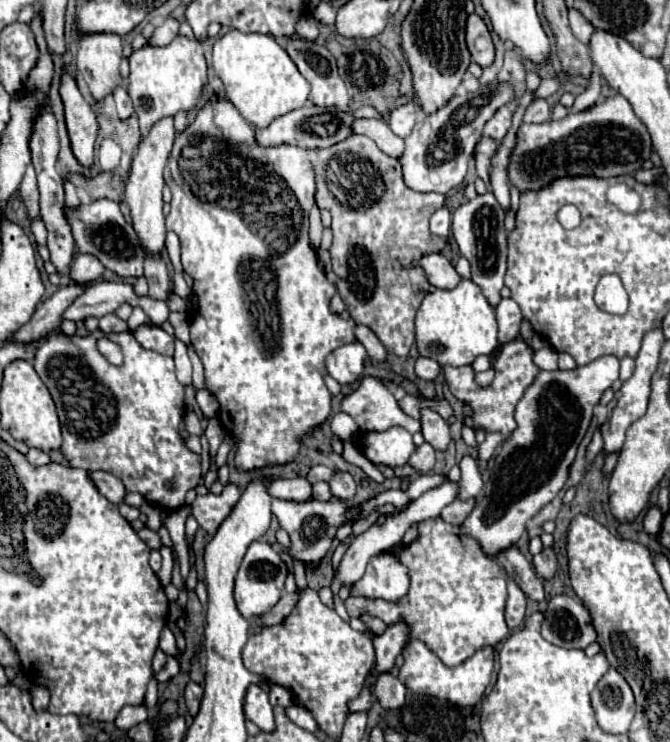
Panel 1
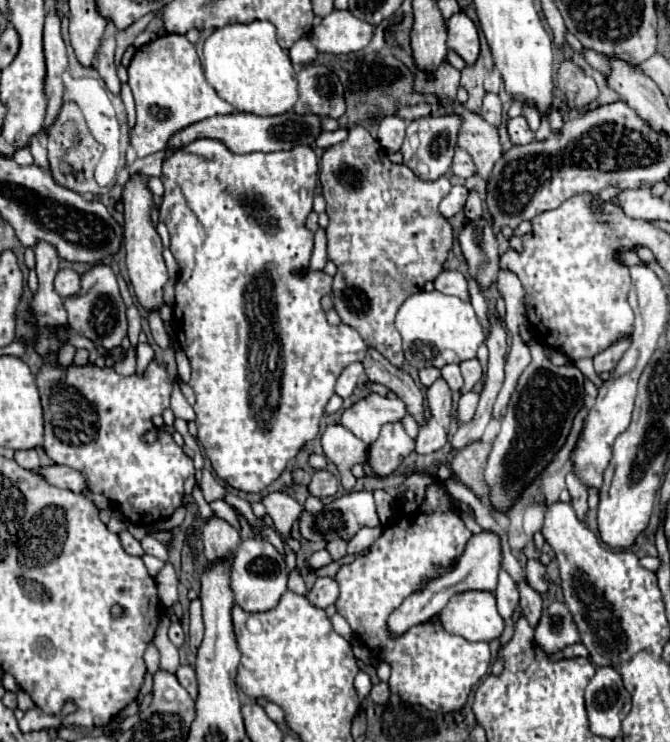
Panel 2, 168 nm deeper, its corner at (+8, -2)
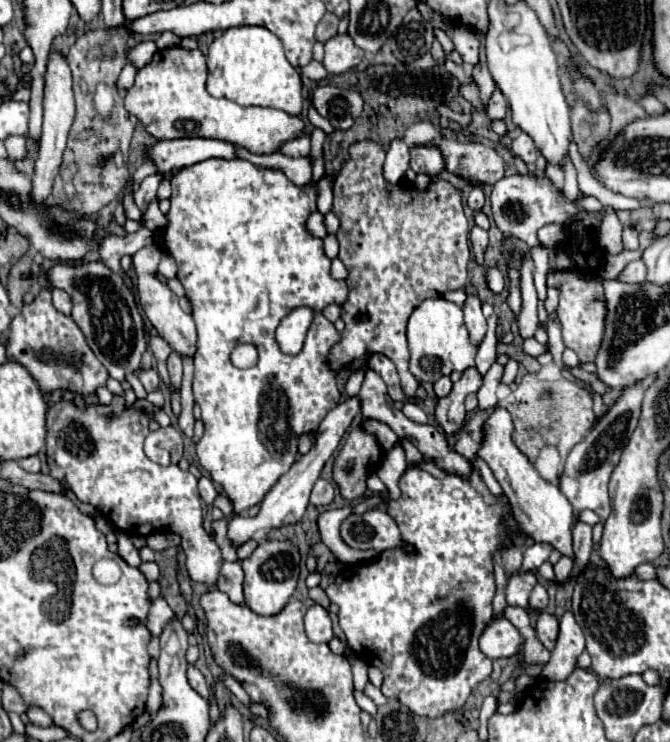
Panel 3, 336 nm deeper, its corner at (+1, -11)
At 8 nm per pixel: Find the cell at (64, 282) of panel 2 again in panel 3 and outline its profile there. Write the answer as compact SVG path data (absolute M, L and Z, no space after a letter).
M54 288L52 290L52 304L58 312L62 312L64 316L70 316L70 310L72 310L72 298L64 292L64 290L58 290Z

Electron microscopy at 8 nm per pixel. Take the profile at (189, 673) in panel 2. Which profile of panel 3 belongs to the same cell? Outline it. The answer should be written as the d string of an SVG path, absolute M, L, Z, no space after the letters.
M188 666L188 682L190 682L190 686L192 686L200 696L204 696L204 698L208 698L208 696L212 694L210 686L206 684L202 672L200 672L196 666Z

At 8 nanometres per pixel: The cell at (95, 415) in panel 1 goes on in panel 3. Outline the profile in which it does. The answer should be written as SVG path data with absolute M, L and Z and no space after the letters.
M114 396L110 406L88 406L84 412L74 406L74 402L60 400L48 410L46 416L46 456L50 476L60 480L64 488L72 490L80 502L88 502L98 512L102 512L120 532L128 532L128 536L148 536L156 532L174 532L182 538L182 548L186 552L186 568L194 582L216 586L220 576L222 552L214 542L212 534L204 530L202 518L202 504L198 494L198 480L190 474L180 470L178 466L160 466L150 462L142 450L144 438L148 436L148 422L152 420L154 406L148 400L136 400L130 408L126 406L122 396Z

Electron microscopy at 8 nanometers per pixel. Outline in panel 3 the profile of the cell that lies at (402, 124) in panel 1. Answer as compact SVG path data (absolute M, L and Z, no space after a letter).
M394 140L384 162L384 178L390 184L398 184L408 170L408 144L404 140Z

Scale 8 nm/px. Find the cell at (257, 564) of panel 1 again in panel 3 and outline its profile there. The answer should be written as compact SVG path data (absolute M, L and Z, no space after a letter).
M264 540L250 554L250 558L242 562L242 570L244 570L246 606L260 616L278 614L288 604L290 596L296 590L300 570L300 550L290 540Z

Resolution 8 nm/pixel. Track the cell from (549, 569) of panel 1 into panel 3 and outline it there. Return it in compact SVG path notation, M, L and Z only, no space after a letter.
M536 584L536 588L534 588L532 594L530 594L530 604L528 604L528 608L542 612L542 610L546 608L546 604L548 604L548 592L546 592L546 588L544 588L542 584Z

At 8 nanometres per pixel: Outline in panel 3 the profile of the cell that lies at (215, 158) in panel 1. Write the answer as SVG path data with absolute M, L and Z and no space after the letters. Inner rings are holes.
M210 158L210 160L198 162L198 164L186 166L178 174L174 174L170 182L172 182L172 196L170 196L170 204L172 206L170 206L168 214L166 214L168 224L166 224L166 228L162 228L162 246L176 260L176 266L178 266L176 278L182 282L182 286L186 290L186 298L192 304L192 316L194 316L194 322L196 322L196 328L198 328L198 352L194 356L194 398L196 398L196 404L202 410L204 436L196 444L196 454L198 454L198 460L200 460L202 468L210 474L212 482L220 484L224 494L230 498L234 512L242 514L244 510L252 508L254 504L260 504L262 498L266 496L266 492L276 484L276 480L284 472L288 472L288 468L294 464L296 452L298 452L298 438L300 438L300 434L302 432L314 432L318 428L318 424L324 420L324 416L340 402L340 390L336 386L336 374L328 366L328 352L340 340L340 332L334 328L334 324L328 318L322 316L322 308L332 304L332 302L334 304L344 304L344 300L348 296L348 286L346 286L344 280L334 280L330 276L330 260L324 254L322 240L314 238L306 230L306 218L316 210L316 184L296 186L282 172L256 168L248 160L240 160L240 158L232 158L232 160ZM300 306L310 306L318 314L316 314L316 318L312 322L312 328L308 330L308 336L306 336L302 352L296 354L296 356L288 356L288 354L282 354L282 350L278 348L274 332L276 332L278 322L292 308L300 308ZM238 344L254 344L256 346L260 360L258 360L258 364L254 368L240 370L240 368L236 368L230 362L230 352Z

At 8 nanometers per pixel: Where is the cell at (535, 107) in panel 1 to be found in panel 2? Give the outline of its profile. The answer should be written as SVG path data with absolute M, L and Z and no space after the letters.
M523 115L509 119L507 131L509 131L509 137L511 137L513 143L529 143L529 141L535 139L535 133L529 129L527 119Z

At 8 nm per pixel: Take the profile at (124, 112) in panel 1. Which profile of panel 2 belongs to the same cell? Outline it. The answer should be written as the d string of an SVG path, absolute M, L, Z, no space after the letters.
M107 23L105 37L103 37L103 43L101 43L99 53L97 53L97 71L99 71L101 79L105 81L107 89L113 95L119 95L121 93L121 81L119 81L119 77L115 73L113 51L115 51L115 27L111 23Z

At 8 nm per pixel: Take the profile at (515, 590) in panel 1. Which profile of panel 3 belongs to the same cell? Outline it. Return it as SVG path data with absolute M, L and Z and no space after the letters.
M522 572L516 574L508 580L508 588L506 588L506 600L510 606L520 606L526 608L528 606L528 596L530 590L536 586L536 576L532 572Z

